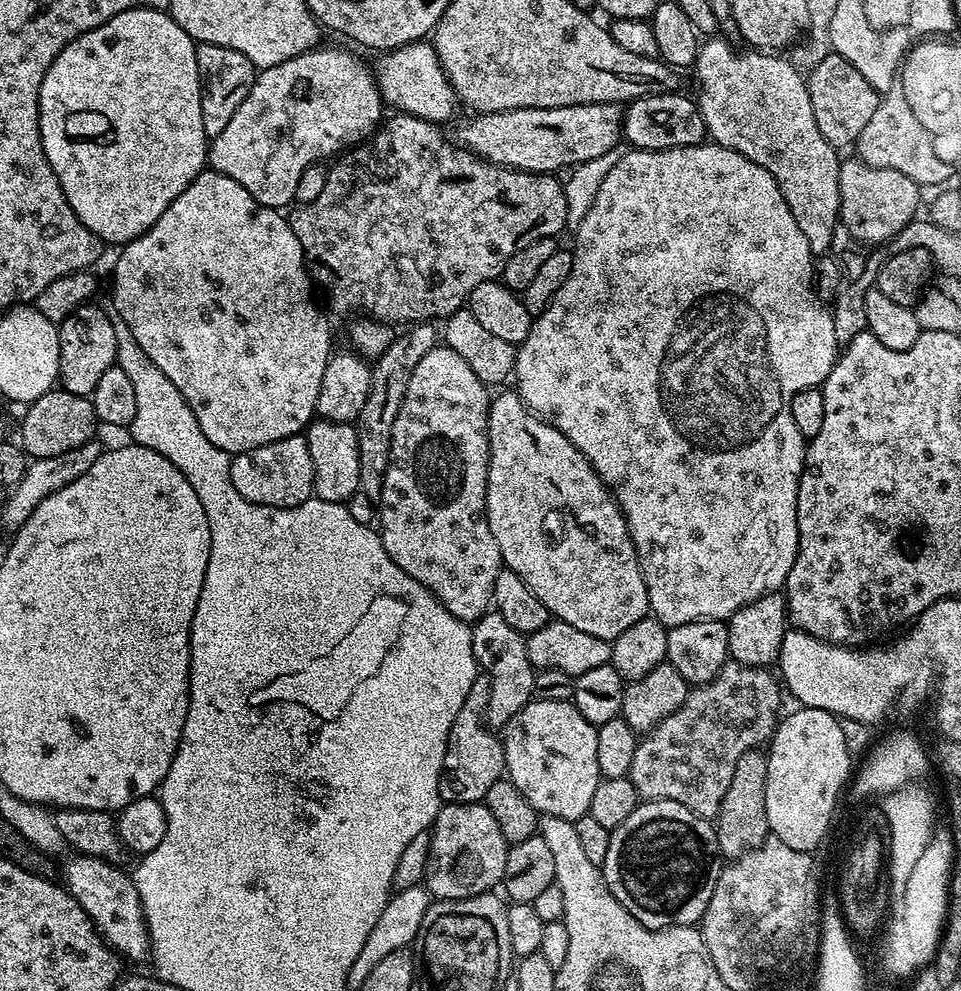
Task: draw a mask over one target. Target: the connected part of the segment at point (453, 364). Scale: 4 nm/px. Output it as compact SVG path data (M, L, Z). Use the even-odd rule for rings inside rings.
M446 346L439 347L429 347L422 362L414 366L404 401L394 419L389 466L378 499L378 531L386 554L399 568L431 590L454 618L475 622L489 611L492 591L502 571L498 542L494 542L484 510L488 493L490 392L459 354Z

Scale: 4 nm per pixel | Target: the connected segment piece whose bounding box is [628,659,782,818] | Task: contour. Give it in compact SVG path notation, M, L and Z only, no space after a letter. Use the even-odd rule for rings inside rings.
M729 659L710 683L693 687L682 706L678 706L674 714L666 717L636 745L634 762L630 766L628 776L634 782L640 797L645 801L678 802L695 816L716 817L720 813L722 798L726 798L730 778L734 778L734 766L738 763L738 758L742 758L742 754L752 748L767 745L776 731L778 717L781 715L782 688L777 677L772 677L770 673L768 668L751 668L739 664L737 660Z

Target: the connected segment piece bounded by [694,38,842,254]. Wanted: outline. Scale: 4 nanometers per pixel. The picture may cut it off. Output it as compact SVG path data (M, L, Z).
M705 39L694 65L700 83L698 107L707 135L722 147L762 166L778 182L778 190L782 190L798 230L806 234L810 250L814 254L827 253L836 228L838 232L842 160L836 157L837 149L822 138L818 122L814 122L808 81L780 54L748 50L745 56L739 56L720 39Z

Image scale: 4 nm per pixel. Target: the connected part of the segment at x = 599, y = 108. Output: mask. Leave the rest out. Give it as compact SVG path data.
M579 104L578 106L562 106L561 108L515 108L509 112L486 112L473 115L473 120L468 120L460 129L457 130L455 139L463 147L475 152L484 160L489 160L491 164L502 164L505 168L517 168L520 172L539 172L541 174L559 173L559 168L571 169L573 166L586 163L588 159L599 158L606 154L612 147L619 145L622 140L624 130L624 112L621 105L618 104Z

